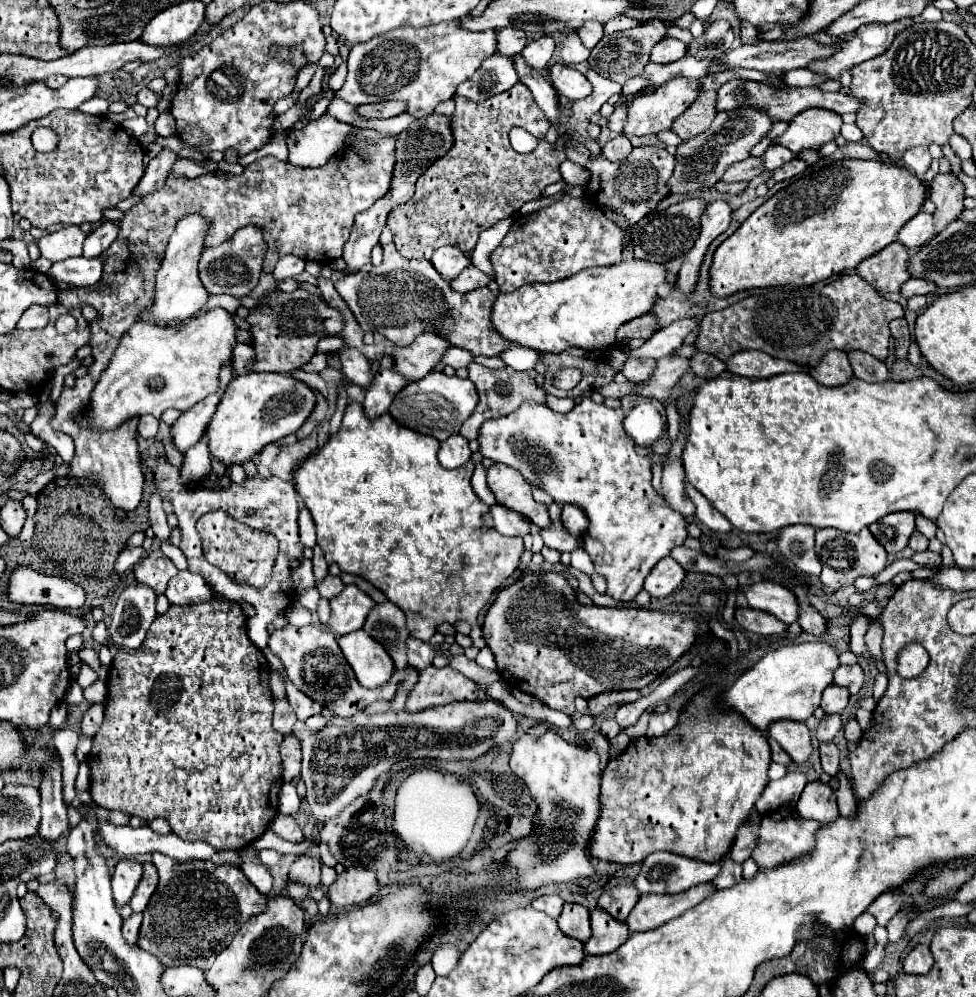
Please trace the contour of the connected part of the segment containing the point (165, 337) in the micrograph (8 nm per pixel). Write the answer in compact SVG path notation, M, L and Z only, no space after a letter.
M208 309L200 317L188 319L180 327L160 327L136 323L122 337L108 369L96 383L84 411L74 415L82 429L116 431L132 417L160 415L174 407L188 411L206 395L218 391L218 369L232 363L236 325L226 309Z

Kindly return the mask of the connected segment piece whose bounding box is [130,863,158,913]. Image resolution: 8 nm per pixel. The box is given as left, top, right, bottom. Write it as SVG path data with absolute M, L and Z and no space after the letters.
M144 863L144 875L134 891L134 897L130 901L130 907L138 913L138 911L144 911L146 905L148 905L148 899L152 897L154 889L158 885L158 873L156 873L156 867L152 863Z

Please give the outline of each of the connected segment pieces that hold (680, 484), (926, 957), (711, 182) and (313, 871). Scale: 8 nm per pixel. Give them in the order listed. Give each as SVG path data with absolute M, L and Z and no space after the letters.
M664 457L664 471L662 471L662 493L666 505L678 511L682 517L694 517L696 507L684 493L684 469L680 459Z
M916 945L904 959L904 973L910 973L910 975L924 975L930 971L934 959L932 959L932 953L928 949L928 945Z
M756 107L720 111L706 133L700 133L678 147L676 169L674 169L672 181L668 181L668 185L672 187L672 193L692 193L704 187L706 189L714 187L720 175L728 169L728 165L750 157L752 147L768 135L772 125L774 125L772 117L766 111L760 111Z
M298 857L290 867L290 879L304 883L304 885L318 885L320 883L320 861L312 857Z

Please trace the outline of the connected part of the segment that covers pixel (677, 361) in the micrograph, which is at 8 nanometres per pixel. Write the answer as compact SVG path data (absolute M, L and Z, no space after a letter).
M662 357L656 361L656 369L648 381L632 389L634 395L644 395L652 399L660 399L660 403L666 407L668 413L668 437L671 446L678 437L678 413L676 413L676 399L670 395L670 389L678 383L678 379L688 369L686 357Z

